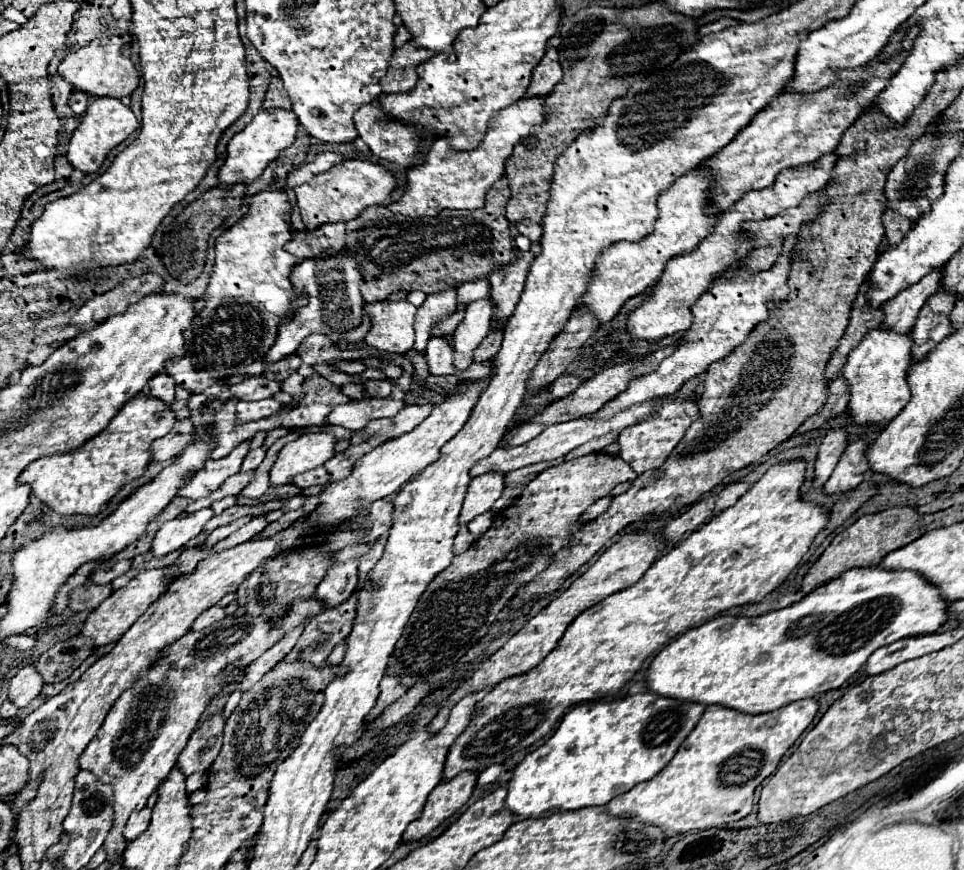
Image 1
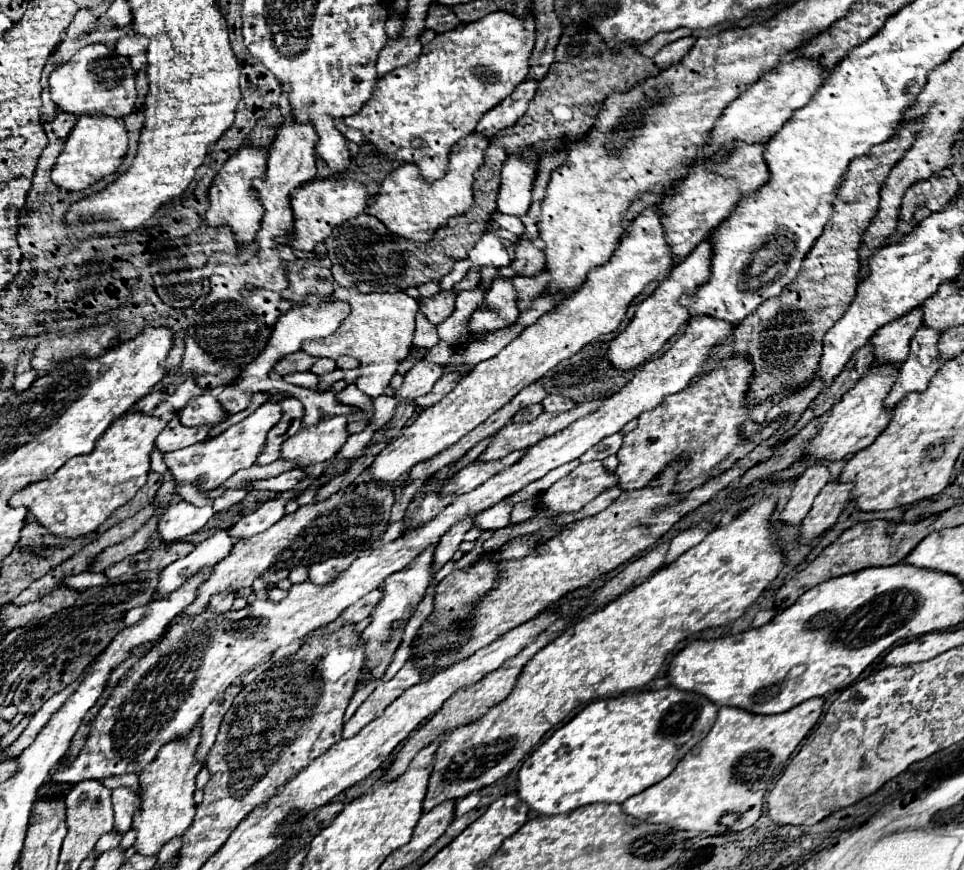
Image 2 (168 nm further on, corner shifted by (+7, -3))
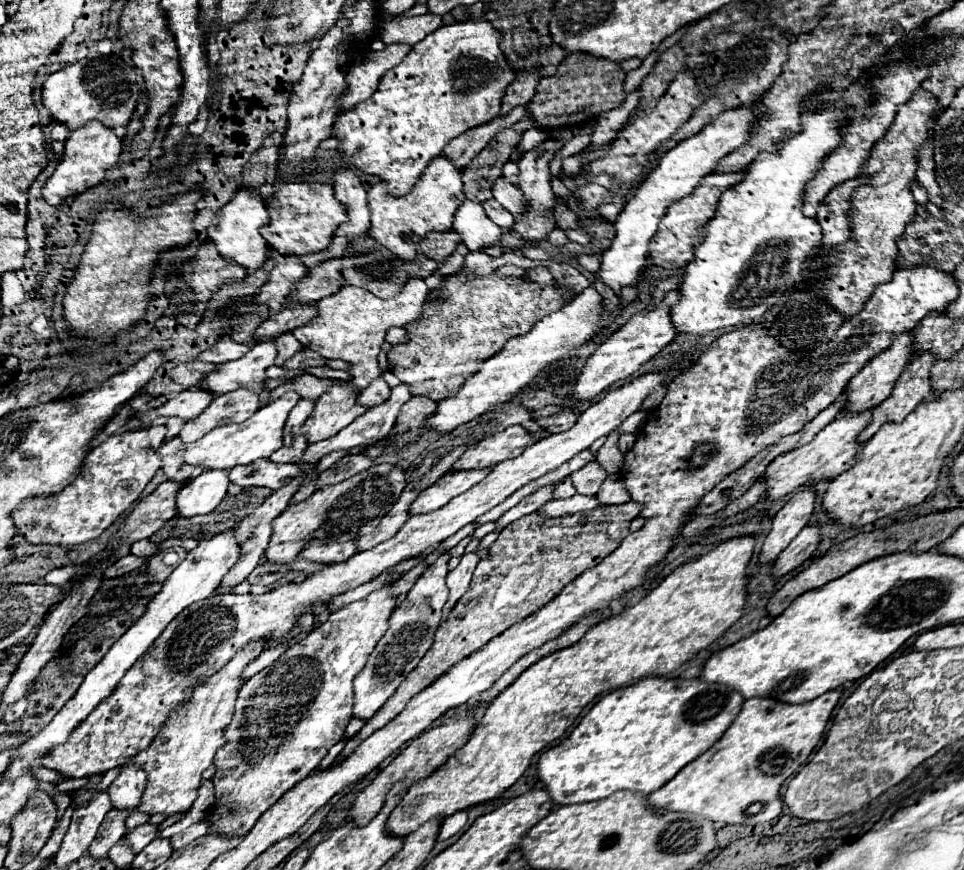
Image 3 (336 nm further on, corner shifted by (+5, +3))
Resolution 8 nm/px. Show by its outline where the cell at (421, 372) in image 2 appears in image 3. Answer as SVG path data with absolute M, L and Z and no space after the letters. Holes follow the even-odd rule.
M406 384L392 388L392 394L384 404L368 408L358 420L354 420L350 426L346 426L336 436L310 444L302 462L316 464L324 454L328 454L332 450L350 450L356 446L376 444L392 430L402 404L406 404L410 398L412 398L412 394Z

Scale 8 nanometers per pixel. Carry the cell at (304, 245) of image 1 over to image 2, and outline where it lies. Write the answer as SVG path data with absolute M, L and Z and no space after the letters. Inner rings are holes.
M326 254L290 262L286 266L286 276L288 276L288 288L282 296L286 296L286 300L292 300L294 304L304 304L302 298L308 292L320 294L324 298L326 294L334 292L330 258Z

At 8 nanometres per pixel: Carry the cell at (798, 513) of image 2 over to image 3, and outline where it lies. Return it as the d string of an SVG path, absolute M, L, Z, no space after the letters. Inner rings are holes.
M800 488L800 492L796 492L786 502L786 506L774 516L772 530L768 532L760 552L760 564L772 564L778 558L778 554L808 524L812 510L814 510L814 490Z

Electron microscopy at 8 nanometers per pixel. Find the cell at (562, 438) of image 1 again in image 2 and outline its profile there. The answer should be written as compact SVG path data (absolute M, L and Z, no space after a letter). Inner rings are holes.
M516 450L512 454L508 454L502 460L492 460L492 462L470 462L468 466L464 466L456 476L452 476L446 484L444 484L444 494L466 494L474 488L478 488L480 484L484 484L488 478L500 474L502 470L506 470L508 466L514 466L522 456L526 454L526 450Z

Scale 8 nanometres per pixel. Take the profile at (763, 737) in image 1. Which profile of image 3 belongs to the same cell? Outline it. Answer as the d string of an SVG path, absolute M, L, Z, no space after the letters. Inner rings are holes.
M830 690L818 696L816 700L810 700L804 704L786 704L786 702L780 702L768 696L746 700L742 712L732 722L732 726L726 730L726 734L718 740L718 744L714 744L710 752L702 754L700 758L684 766L668 784L652 792L648 802L656 808L690 812L690 814L710 818L712 822L724 822L724 824L764 824L780 816L784 810L780 788L788 778L798 774L798 770L804 764L808 764L810 754L818 746L840 696L842 696L842 690ZM756 802L760 804L758 814L748 814L748 808Z

